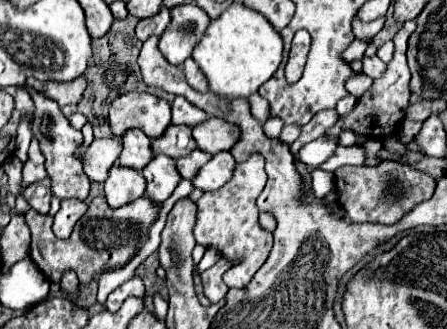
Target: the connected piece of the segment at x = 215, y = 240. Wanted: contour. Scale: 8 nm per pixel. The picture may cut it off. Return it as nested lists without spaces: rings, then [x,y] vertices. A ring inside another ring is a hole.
[[[252,155],[246,163],[236,165],[234,177],[218,191],[204,193],[198,205],[198,225],[194,227],[196,243],[204,243],[204,247],[214,247],[222,257],[226,257],[232,265],[223,275],[223,281],[228,287],[246,287],[254,273],[264,265],[274,237],[270,231],[262,229],[258,223],[258,207],[256,199],[266,185],[266,171],[264,171],[264,157]]]

